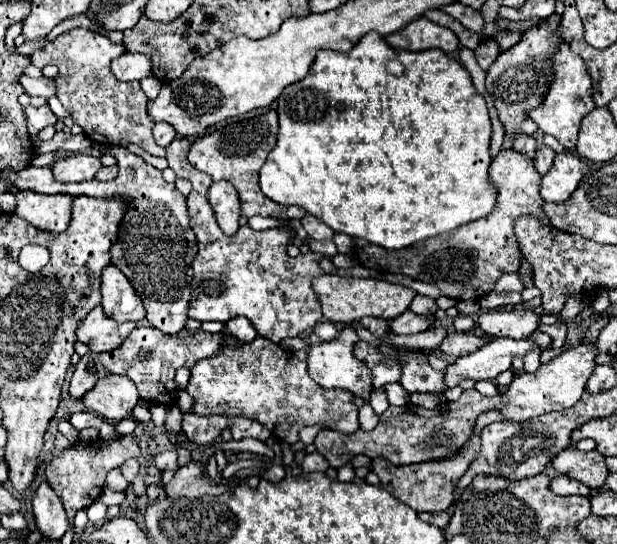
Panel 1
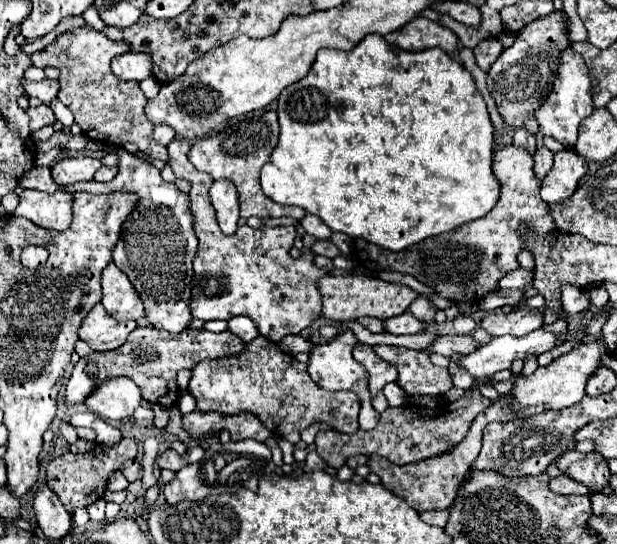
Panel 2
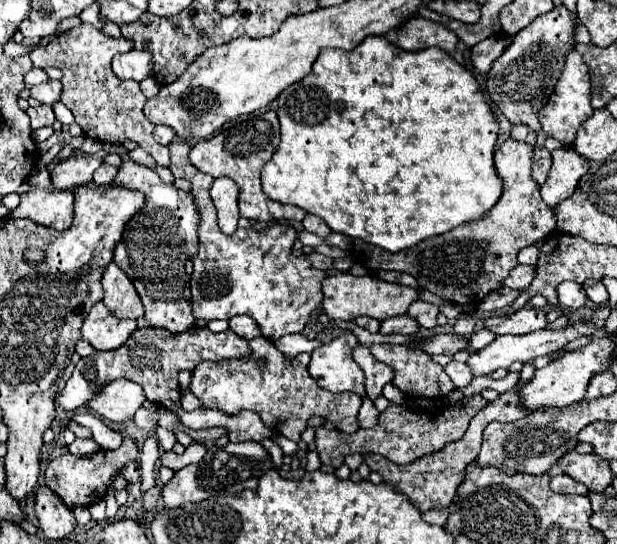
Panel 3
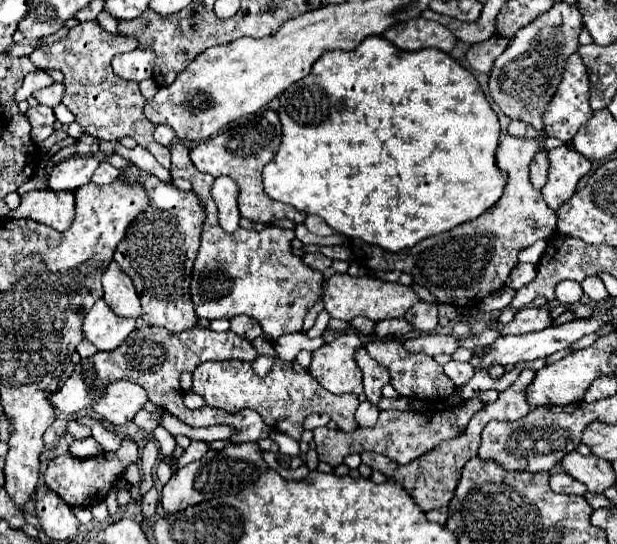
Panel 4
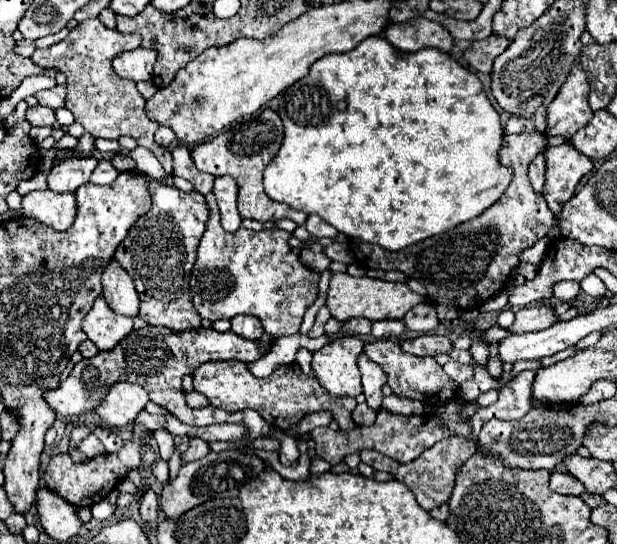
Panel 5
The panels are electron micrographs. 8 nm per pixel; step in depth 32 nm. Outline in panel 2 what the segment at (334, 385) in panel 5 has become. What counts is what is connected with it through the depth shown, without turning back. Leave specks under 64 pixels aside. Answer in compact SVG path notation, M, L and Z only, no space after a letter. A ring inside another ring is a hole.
M344 330L342 334L334 336L332 340L328 342L322 342L318 346L312 348L310 352L310 360L308 360L308 372L312 376L312 380L324 388L324 390L332 390L332 392L338 392L338 390L350 390L350 392L356 392L360 396L360 400L370 400L368 396L368 378L366 378L366 372L364 368L360 368L360 364L352 358L352 348L358 344L356 336L352 330Z

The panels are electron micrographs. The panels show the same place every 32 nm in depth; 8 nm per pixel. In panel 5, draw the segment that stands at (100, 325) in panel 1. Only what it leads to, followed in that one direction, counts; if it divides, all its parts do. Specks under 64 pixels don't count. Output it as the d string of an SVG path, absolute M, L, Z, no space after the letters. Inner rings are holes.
M98 296L92 310L82 320L82 330L98 350L110 350L132 332L132 318L116 314L106 304L104 296Z

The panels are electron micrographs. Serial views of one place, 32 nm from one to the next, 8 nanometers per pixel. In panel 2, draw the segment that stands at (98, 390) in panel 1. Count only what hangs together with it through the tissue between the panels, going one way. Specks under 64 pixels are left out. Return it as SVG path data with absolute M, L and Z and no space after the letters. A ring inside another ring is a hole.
M112 378L102 382L92 398L84 404L90 412L98 414L104 420L112 422L128 422L134 410L142 402L142 390L128 378Z

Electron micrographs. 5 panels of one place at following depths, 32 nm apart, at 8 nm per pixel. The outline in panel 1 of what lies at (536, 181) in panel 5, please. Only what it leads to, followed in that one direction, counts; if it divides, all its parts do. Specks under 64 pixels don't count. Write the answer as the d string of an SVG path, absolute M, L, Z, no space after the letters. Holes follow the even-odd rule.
M540 146L536 150L536 158L534 158L534 168L540 176L544 176L550 168L552 168L552 160L554 160L554 152L548 146Z

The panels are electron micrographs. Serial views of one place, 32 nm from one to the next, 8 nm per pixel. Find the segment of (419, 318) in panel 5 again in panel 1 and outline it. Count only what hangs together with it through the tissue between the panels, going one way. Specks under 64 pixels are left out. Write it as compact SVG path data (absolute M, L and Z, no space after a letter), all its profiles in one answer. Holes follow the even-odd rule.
M418 294L418 296L412 300L410 310L412 310L414 314L418 314L418 316L430 318L430 316L434 316L434 312L436 312L436 302L434 302L434 298L430 298L430 296L420 296L420 294Z

